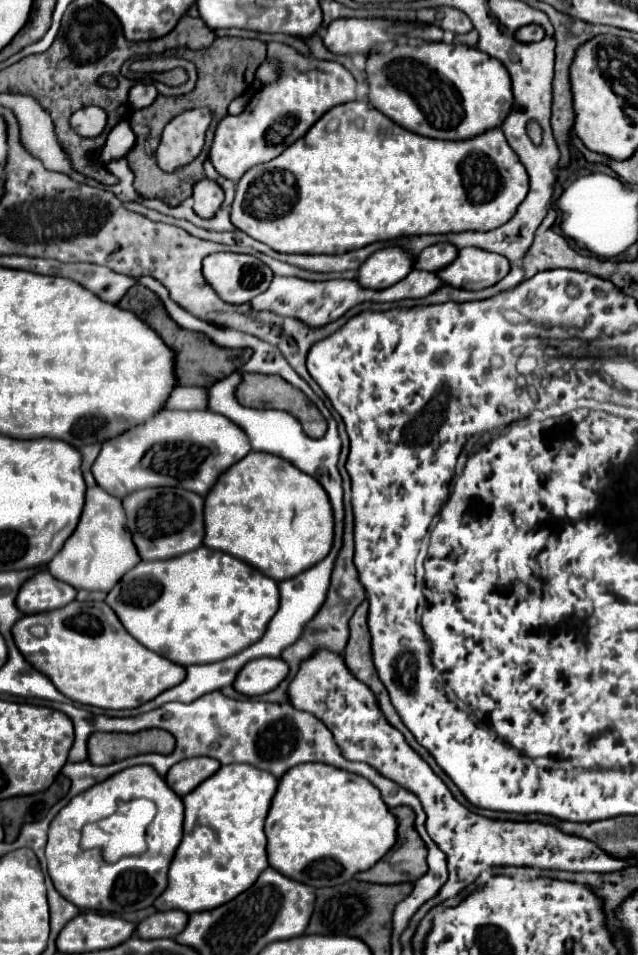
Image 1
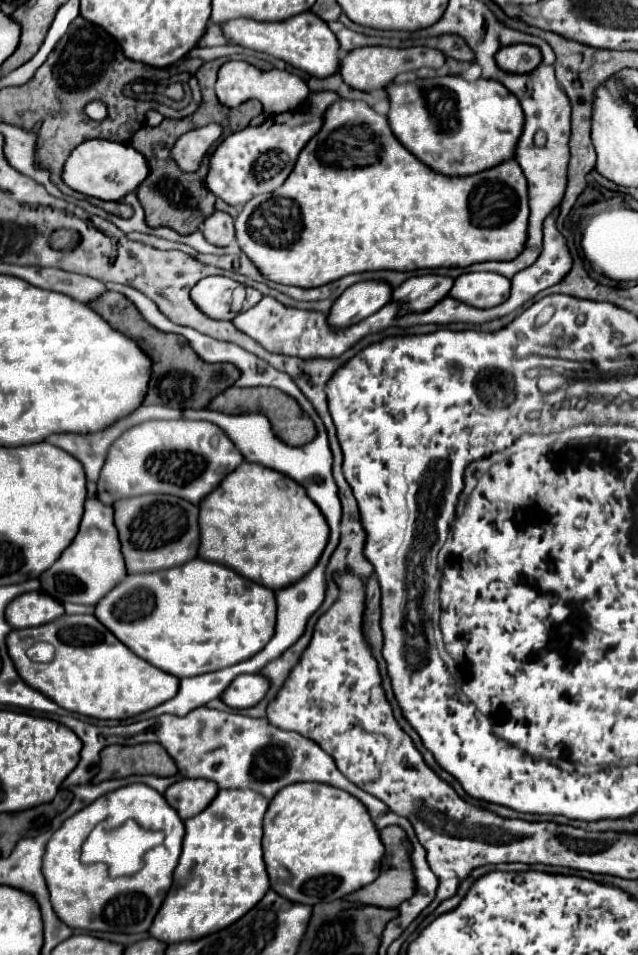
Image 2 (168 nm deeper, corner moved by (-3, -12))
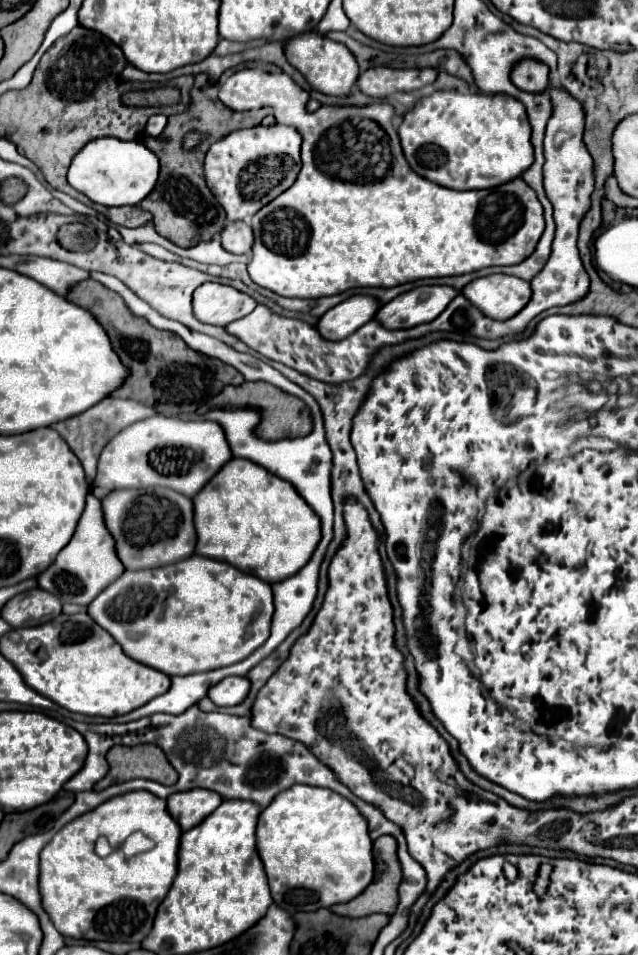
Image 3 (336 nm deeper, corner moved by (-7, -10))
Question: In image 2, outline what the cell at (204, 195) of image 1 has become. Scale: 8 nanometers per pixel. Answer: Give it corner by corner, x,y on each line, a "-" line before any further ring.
212,212
206,220
204,220
204,228
202,228
204,238
210,244
216,246
228,246
234,242
234,220
230,214
226,212

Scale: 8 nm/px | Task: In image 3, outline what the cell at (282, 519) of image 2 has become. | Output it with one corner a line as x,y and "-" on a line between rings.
232,458
226,462
222,470
218,470
218,474
214,474
214,478
192,498
192,502
194,528
198,534
196,554
228,562
268,584
296,574
310,560
310,554
314,552
320,538
320,520
304,502
304,498
294,490
294,486
244,458

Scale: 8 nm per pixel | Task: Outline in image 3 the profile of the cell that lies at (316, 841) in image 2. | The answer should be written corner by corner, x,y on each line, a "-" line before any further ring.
292,786
260,812
256,850
268,874
272,900
282,910
314,912
356,898
374,876
372,840
358,810
326,788

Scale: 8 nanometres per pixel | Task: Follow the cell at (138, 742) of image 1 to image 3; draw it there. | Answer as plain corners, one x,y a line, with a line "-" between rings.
140,744
140,746
114,746
108,756
110,772
94,786
94,790
104,790
106,786
128,782
134,778
146,778
160,784
176,784
178,774
166,762
164,752
154,744

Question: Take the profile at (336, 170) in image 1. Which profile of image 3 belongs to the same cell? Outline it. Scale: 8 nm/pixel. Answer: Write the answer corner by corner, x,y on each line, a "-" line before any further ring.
246,68
246,70
238,70
234,72
222,86
220,86
220,98
224,102
224,106
230,106
230,110
258,110
262,106
272,106
274,108
274,116
280,124
286,126
294,126
300,134
302,134
302,170
296,178
296,182
282,192
278,198
274,198
268,206
264,206
254,218
252,218
252,228
254,228
254,248
252,248
252,260
248,264
248,272
250,278
266,290
272,290
278,296
288,296
288,298
322,298
322,296
334,296
334,294
342,294
354,286
362,286
362,288
392,288
398,284
406,284
406,282
414,282
414,280
424,280
424,278
442,278
442,276
460,276
460,274
468,274
468,272
476,272
488,266
514,266
520,264
522,260
526,260
536,244
538,238
544,232
544,216
542,216
542,204
538,202
534,190
530,186
526,186
526,182
522,178
516,178
512,182
506,182
504,186
498,186
494,190
468,190
468,192
458,192
458,190
450,190
450,188
442,188
434,182
424,180
422,176
418,176
416,172
412,172
412,168
408,166
404,154
402,154
402,146
398,140
398,132
392,126
392,116
394,116
394,108
390,104
370,104
364,108
340,108
340,106
320,106
318,112
310,114
306,112
306,104
310,99
310,94
298,88
296,82
290,80
288,74
280,72
280,74
266,74
258,68

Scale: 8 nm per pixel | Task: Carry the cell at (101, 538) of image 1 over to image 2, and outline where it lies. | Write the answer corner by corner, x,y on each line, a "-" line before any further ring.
88,498
74,542
62,552
50,570
40,574
42,590
58,602
98,604
98,600
102,600
102,596
106,596
106,592
110,592
110,588
124,578
126,562
122,560
118,530
114,528
114,510
112,506
102,504
98,498

